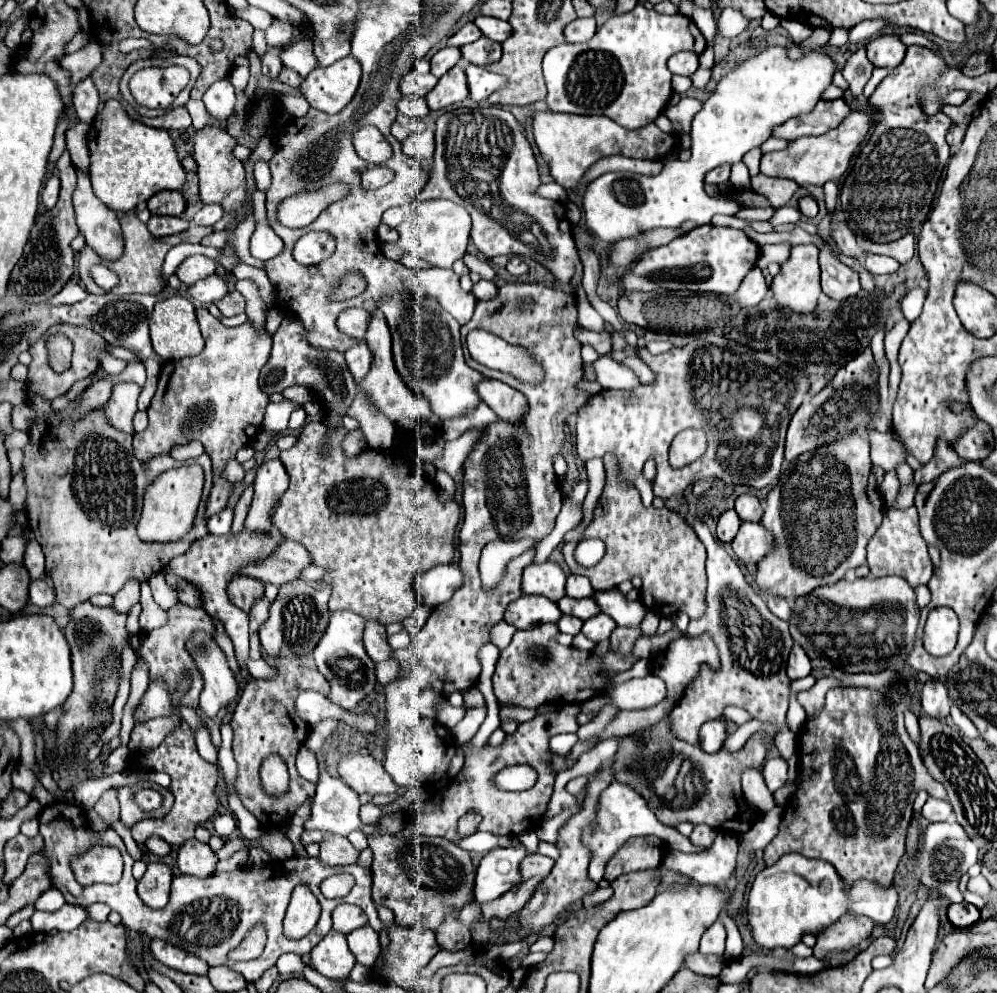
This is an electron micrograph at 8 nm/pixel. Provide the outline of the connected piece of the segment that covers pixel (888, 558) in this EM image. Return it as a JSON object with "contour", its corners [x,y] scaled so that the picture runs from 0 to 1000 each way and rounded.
{"contour":[[[917,509],[911,513],[889,513],[883,533],[877,537],[877,541],[871,547],[871,571],[877,581],[901,579],[909,583],[915,591],[929,589],[933,585],[937,571],[931,561],[929,545],[923,539],[921,515]]]}

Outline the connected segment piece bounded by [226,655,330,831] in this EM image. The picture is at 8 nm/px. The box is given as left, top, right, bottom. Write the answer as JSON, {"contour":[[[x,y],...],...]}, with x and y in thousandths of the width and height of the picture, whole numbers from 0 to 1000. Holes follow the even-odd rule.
{"contour":[[[265,660],[265,664],[271,670],[279,672],[279,682],[277,684],[251,684],[239,704],[239,710],[237,710],[233,726],[231,726],[233,736],[235,736],[233,754],[235,754],[235,764],[239,768],[239,776],[237,776],[233,795],[227,793],[227,801],[231,801],[231,797],[235,797],[241,803],[241,807],[245,809],[245,813],[259,825],[261,833],[265,837],[275,837],[275,835],[283,835],[285,831],[289,831],[295,817],[303,809],[315,805],[315,789],[307,787],[297,776],[297,760],[309,740],[309,728],[297,720],[295,704],[297,704],[299,696],[303,696],[303,694],[315,694],[315,696],[321,696],[327,700],[331,690],[323,682],[323,678],[319,678],[313,662],[303,662],[303,664],[277,662],[277,664],[273,664],[273,662]],[[271,758],[283,760],[289,770],[289,778],[291,778],[291,799],[287,799],[287,803],[283,803],[279,807],[275,807],[275,803],[267,803],[267,799],[263,799],[263,793],[259,787],[261,768]]]}

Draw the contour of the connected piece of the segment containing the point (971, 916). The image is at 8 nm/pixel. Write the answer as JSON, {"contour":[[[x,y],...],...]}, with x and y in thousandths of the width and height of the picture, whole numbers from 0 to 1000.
{"contour":[[[965,907],[965,909],[955,909],[955,911],[951,913],[951,925],[953,925],[953,930],[955,930],[957,934],[969,936],[969,934],[977,932],[977,930],[983,925],[983,917],[981,917],[977,911],[969,909],[969,907]]]}

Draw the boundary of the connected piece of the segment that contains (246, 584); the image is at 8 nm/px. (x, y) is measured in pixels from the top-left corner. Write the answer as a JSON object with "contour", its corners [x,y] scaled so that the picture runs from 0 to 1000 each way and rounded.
{"contour":[[[239,579],[231,587],[231,603],[235,603],[235,609],[251,617],[253,609],[265,599],[265,587],[249,581],[249,579]]]}

